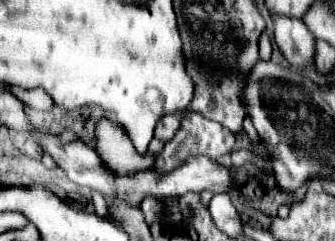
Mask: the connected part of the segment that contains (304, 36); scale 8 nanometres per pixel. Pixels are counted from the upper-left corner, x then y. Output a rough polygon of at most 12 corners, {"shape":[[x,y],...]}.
{"shape":[[272,16],[274,42],[294,68],[314,62],[316,40],[302,20]]}

